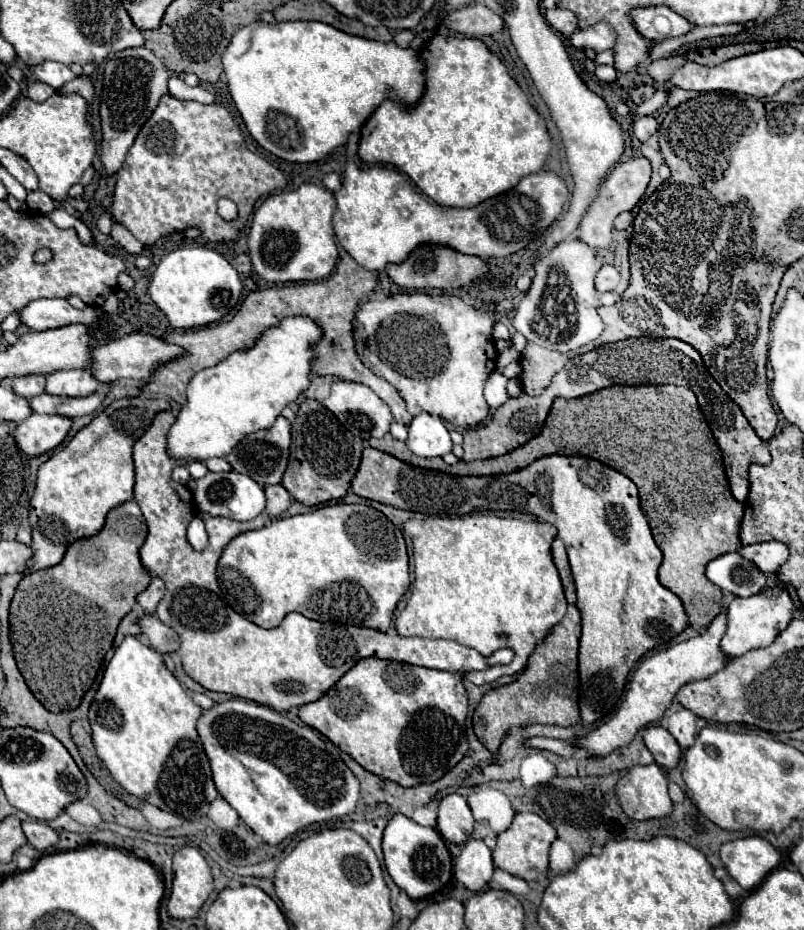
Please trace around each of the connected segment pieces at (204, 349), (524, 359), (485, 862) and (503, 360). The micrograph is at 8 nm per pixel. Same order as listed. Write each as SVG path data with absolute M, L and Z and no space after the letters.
M343 255L341 261L337 263L333 275L325 281L319 283L307 283L307 285L293 285L293 287L271 287L271 289L261 289L261 291L253 291L247 295L247 299L243 301L241 309L237 311L237 315L227 321L227 323L219 323L215 327L205 327L193 333L163 333L161 337L165 337L171 343L181 345L187 353L171 363L165 363L157 369L155 377L145 385L145 393L147 395L169 395L171 399L175 399L179 405L183 405L187 401L187 385L191 381L191 377L207 367L217 365L217 361L223 361L229 353L237 351L237 349L245 349L249 345L253 345L255 337L261 335L263 329L267 329L269 325L277 325L277 321L281 321L281 317L287 315L307 315L313 317L325 331L323 339L315 345L315 351L319 355L317 361L313 361L313 373L317 375L337 375L345 381L357 381L363 383L367 387L371 387L389 407L391 413L395 417L397 423L409 425L413 415L407 411L405 401L401 399L401 395L383 379L379 379L371 369L367 369L359 355L355 353L353 347L353 327L351 321L355 317L355 309L357 303L363 295L371 295L373 287L377 283L375 273L363 269L355 259L351 259L349 255Z
M527 343L525 351L521 353L523 391L527 395L535 395L535 397L541 395L549 387L553 375L563 369L567 359L571 359L571 357L561 357L561 353L557 353L557 351L549 351L539 345Z
M469 839L453 865L455 879L471 891L481 891L491 881L493 871L491 849L481 839Z
M511 347L509 351L503 351L503 353L499 353L499 359L497 359L497 371L501 373L511 361L515 361L515 359L519 359L519 353L515 351L515 347Z

